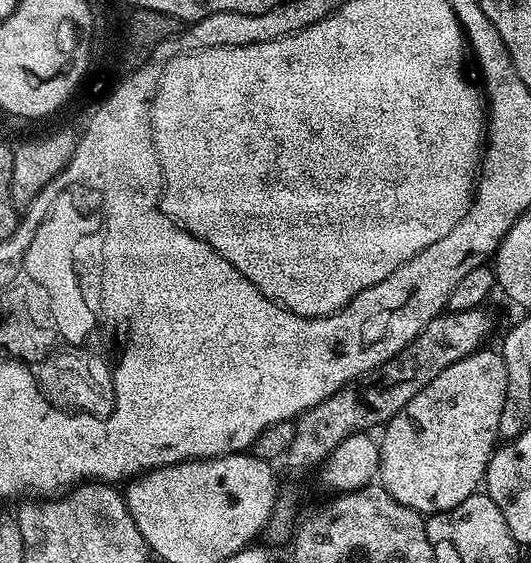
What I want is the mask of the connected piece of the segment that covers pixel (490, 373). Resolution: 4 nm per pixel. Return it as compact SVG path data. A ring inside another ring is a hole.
M479 348L478 352L460 359L460 363L452 363L452 367L444 367L444 371L440 371L440 375L436 375L436 379L432 379L432 383L428 383L428 387L424 387L424 391L416 391L416 395L412 395L412 399L408 399L408 403L404 403L401 411L391 421L386 422L381 430L381 433L383 433L382 437L380 436L378 446L377 480L382 488L388 491L388 495L392 495L392 499L396 499L404 507L414 509L423 515L443 513L460 503L464 503L464 499L468 499L473 493L479 492L486 476L486 468L490 462L490 457L500 441L498 435L500 411L504 411L504 395L506 394L506 364L501 352L494 350L493 353L492 350L486 348Z

